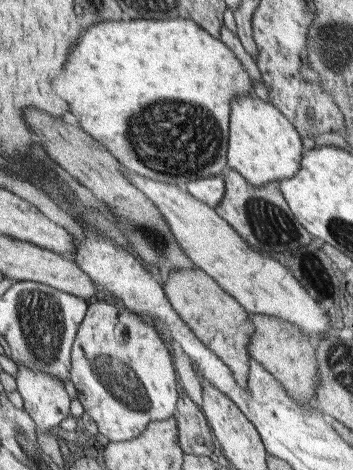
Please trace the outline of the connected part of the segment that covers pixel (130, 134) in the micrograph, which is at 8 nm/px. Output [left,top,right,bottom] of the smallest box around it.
[52,19,253,184]

